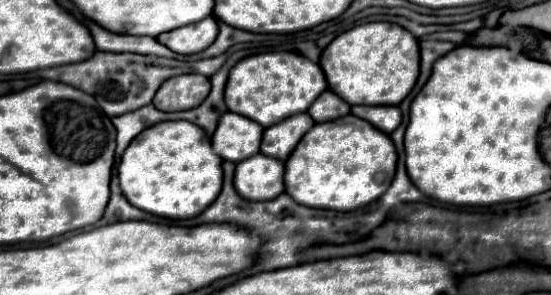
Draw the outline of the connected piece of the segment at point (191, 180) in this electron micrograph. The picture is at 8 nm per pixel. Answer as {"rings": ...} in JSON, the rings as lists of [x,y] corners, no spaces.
{"rings":[[[162,121],[136,137],[118,167],[126,199],[152,215],[166,219],[192,219],[200,215],[222,191],[222,157],[214,153],[210,137],[190,121]]]}

